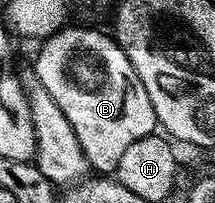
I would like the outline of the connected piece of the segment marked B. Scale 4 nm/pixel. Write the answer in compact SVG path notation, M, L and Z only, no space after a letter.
M62 26L52 36L40 41L40 48L35 59L35 75L37 80L55 98L55 106L63 110L67 122L71 122L71 130L75 130L75 138L79 138L79 146L83 146L83 154L87 154L90 169L101 174L116 173L119 158L131 142L139 142L139 138L147 138L158 131L155 106L151 106L151 98L139 82L139 74L135 74L135 66L131 66L131 58L118 46L108 31L100 32L97 28L69 28Z

